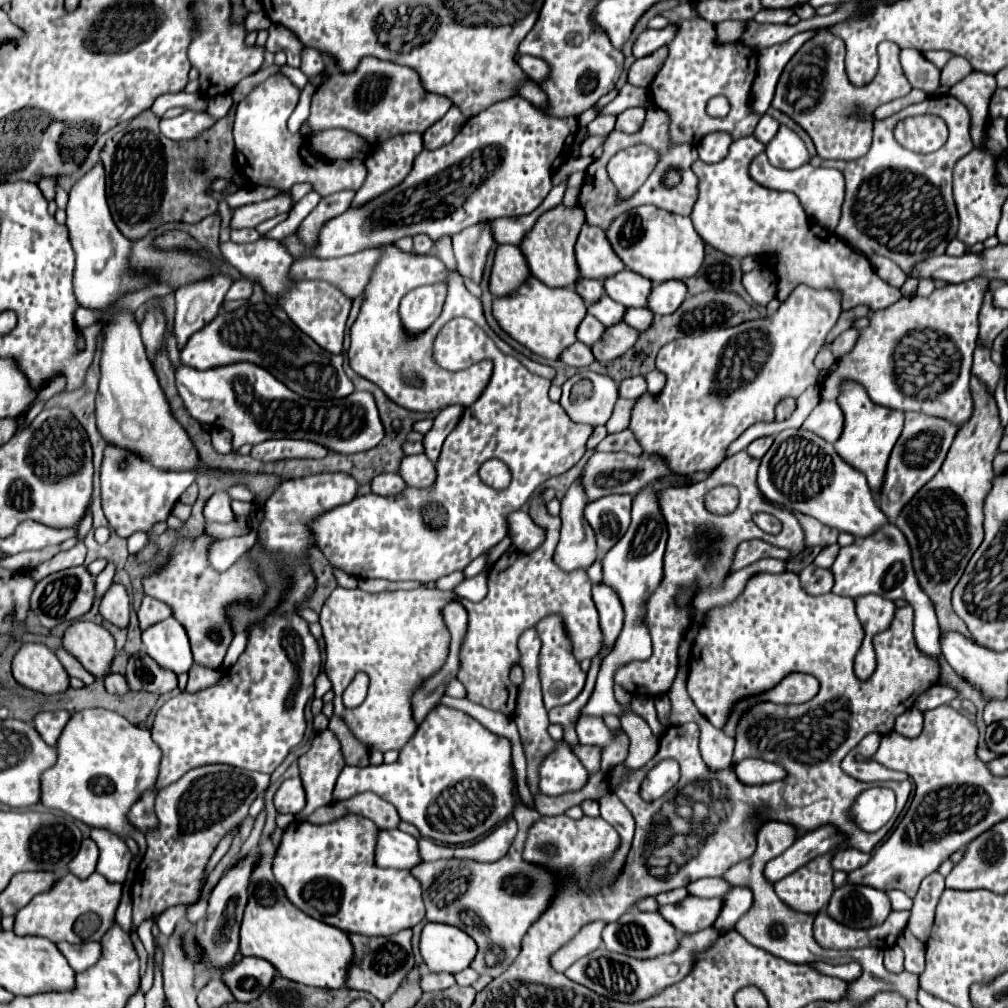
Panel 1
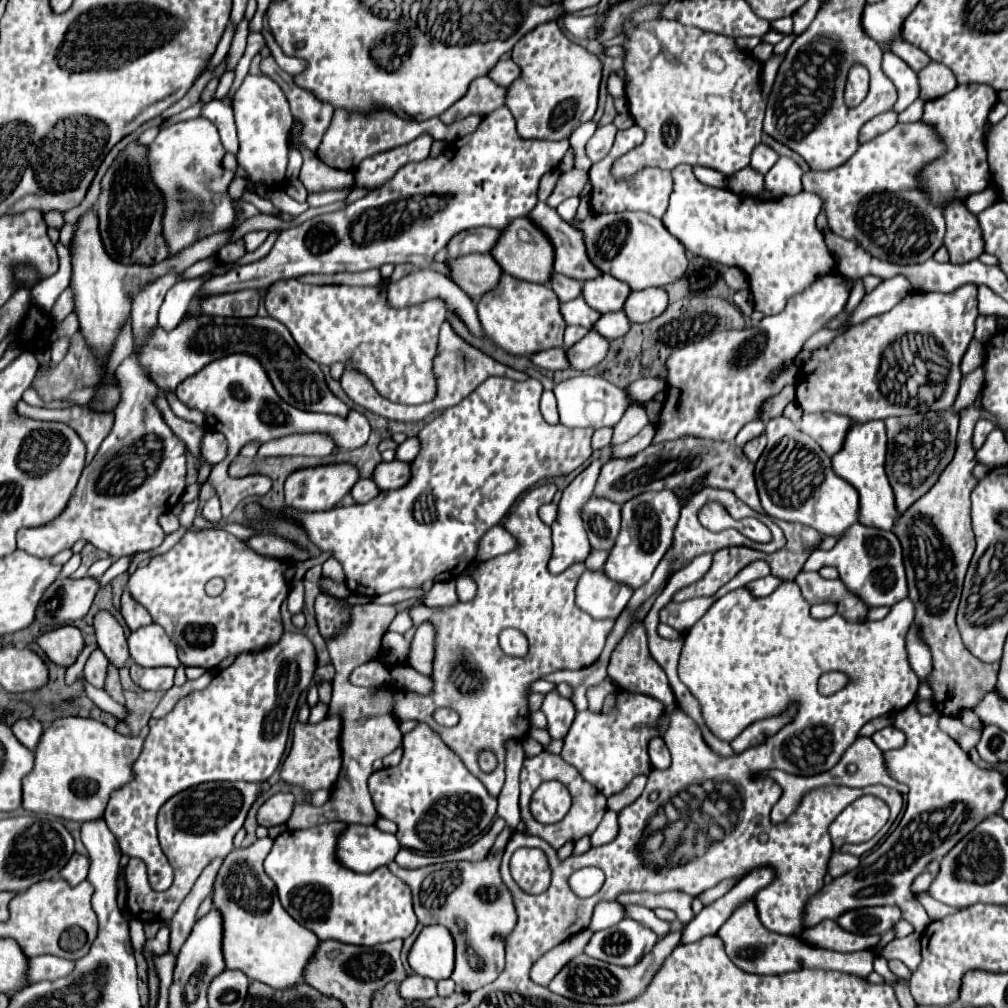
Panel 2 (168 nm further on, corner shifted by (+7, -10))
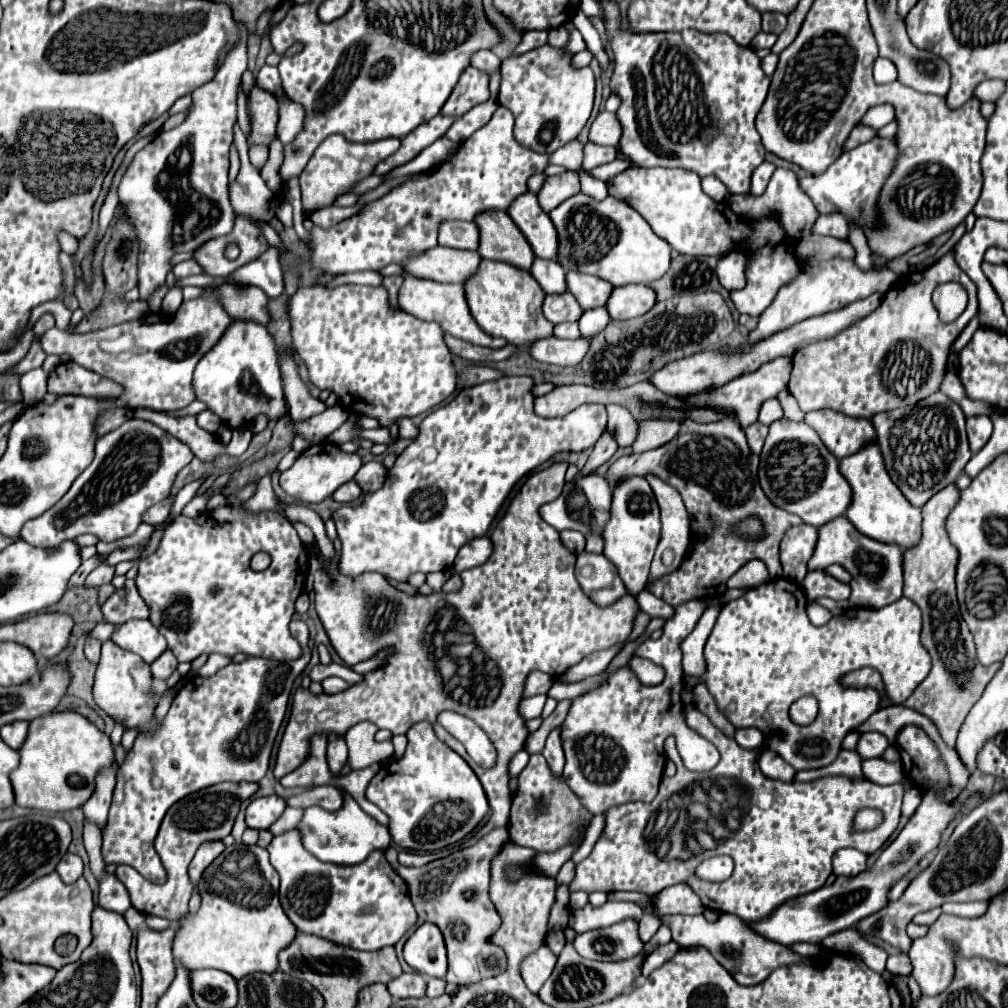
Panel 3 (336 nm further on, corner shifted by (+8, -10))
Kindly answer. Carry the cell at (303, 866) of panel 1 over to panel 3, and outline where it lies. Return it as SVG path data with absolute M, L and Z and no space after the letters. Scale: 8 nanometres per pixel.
M288 830L268 844L270 864L280 874L280 904L288 918L300 932L316 934L330 942L350 946L356 950L380 950L388 944L396 944L418 920L416 910L408 898L406 882L386 864L384 852L372 852L366 864L358 864L352 868L340 868L334 864L322 864L314 858L302 844L302 834L298 830Z

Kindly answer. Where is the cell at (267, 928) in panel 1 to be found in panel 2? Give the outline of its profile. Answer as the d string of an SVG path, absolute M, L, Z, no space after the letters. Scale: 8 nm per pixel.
M261 838L255 844L251 844L249 848L235 848L229 852L229 856L225 856L225 860L217 872L217 880L213 884L213 906L219 908L219 912L223 916L221 950L225 956L225 966L229 970L245 972L245 976L249 976L251 980L259 980L263 984L269 984L271 988L285 990L297 982L303 982L303 968L309 962L309 958L313 956L313 952L317 950L319 938L311 930L307 930L299 922L295 922L281 906L277 888L263 870L263 860L271 852L271 846L273 846L271 838Z

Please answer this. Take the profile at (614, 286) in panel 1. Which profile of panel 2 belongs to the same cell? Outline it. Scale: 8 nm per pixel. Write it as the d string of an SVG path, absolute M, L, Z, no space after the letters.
M607 274L583 282L583 300L601 314L623 310L629 292L631 288L625 282Z

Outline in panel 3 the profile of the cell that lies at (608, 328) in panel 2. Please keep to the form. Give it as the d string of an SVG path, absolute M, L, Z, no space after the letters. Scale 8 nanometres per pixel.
M596 308L596 310L586 310L584 316L580 318L578 326L580 326L580 332L582 332L584 338L592 338L598 332L602 332L610 322L612 320L608 316L608 310L606 308Z

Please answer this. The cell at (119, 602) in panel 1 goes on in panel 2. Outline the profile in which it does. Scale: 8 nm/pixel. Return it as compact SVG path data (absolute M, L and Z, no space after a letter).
M101 610L95 616L95 634L97 634L97 644L107 656L107 660L115 668L125 668L129 666L129 650L127 650L127 640L123 634L121 624L105 610Z

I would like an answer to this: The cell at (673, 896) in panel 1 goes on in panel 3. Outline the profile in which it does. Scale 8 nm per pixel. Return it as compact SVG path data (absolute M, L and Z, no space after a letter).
M644 912L642 920L640 920L640 938L642 938L644 942L648 942L648 940L656 934L656 930L658 930L660 926L662 926L662 922L660 922L658 916L654 916L654 914L650 914L650 912Z

